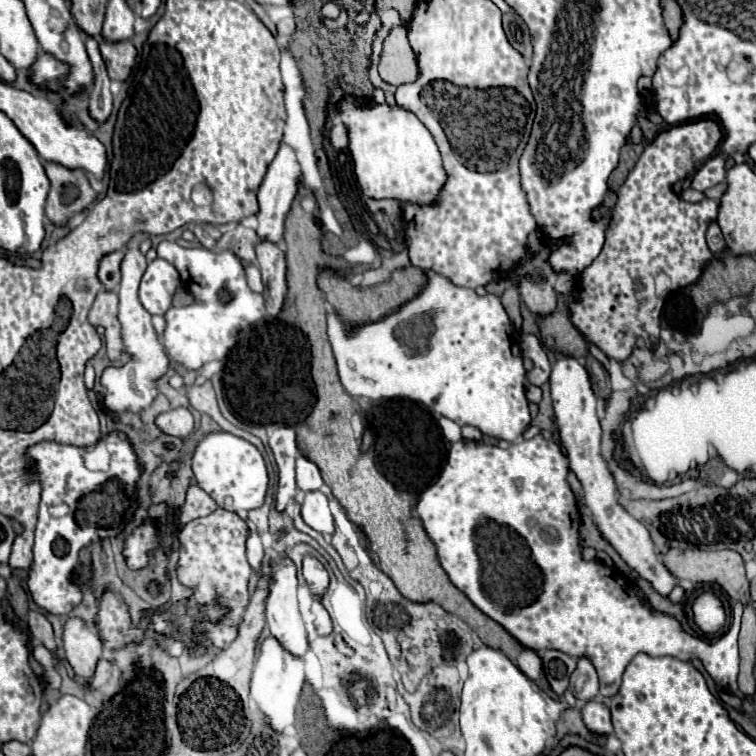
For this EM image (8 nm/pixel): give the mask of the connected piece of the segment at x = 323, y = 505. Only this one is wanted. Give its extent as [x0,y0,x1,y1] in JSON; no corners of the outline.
[301,491,333,535]

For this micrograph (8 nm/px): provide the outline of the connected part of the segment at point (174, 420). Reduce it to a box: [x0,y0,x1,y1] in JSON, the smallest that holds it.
[155,407,193,437]

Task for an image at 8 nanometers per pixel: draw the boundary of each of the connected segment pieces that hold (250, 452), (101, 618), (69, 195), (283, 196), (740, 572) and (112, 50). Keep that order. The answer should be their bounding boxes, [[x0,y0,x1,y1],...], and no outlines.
[[191,431,267,513],[97,593,143,649],[45,163,97,225],[257,143,301,243],[663,549,749,597],[99,37,135,81]]

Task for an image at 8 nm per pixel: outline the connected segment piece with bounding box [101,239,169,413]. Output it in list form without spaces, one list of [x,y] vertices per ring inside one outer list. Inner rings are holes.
[[[131,239],[125,245],[125,257],[121,263],[121,289],[119,289],[119,321],[121,321],[121,333],[123,333],[123,343],[131,359],[123,367],[111,365],[109,369],[103,371],[101,385],[105,387],[105,409],[123,413],[127,409],[131,411],[143,411],[153,397],[157,395],[155,379],[161,377],[167,367],[167,355],[163,351],[163,345],[157,339],[157,333],[151,325],[151,313],[139,303],[139,279],[143,277],[143,271],[147,269],[147,259],[139,249],[139,241]]]

